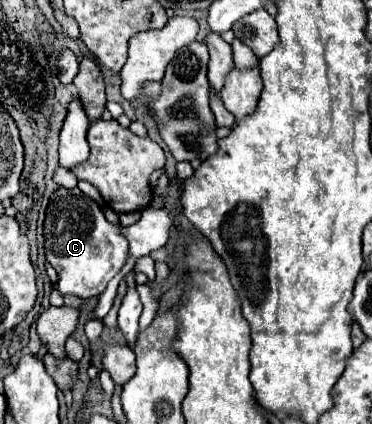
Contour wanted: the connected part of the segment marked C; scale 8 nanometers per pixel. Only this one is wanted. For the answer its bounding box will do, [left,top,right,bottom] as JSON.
[44,188,128,300]

